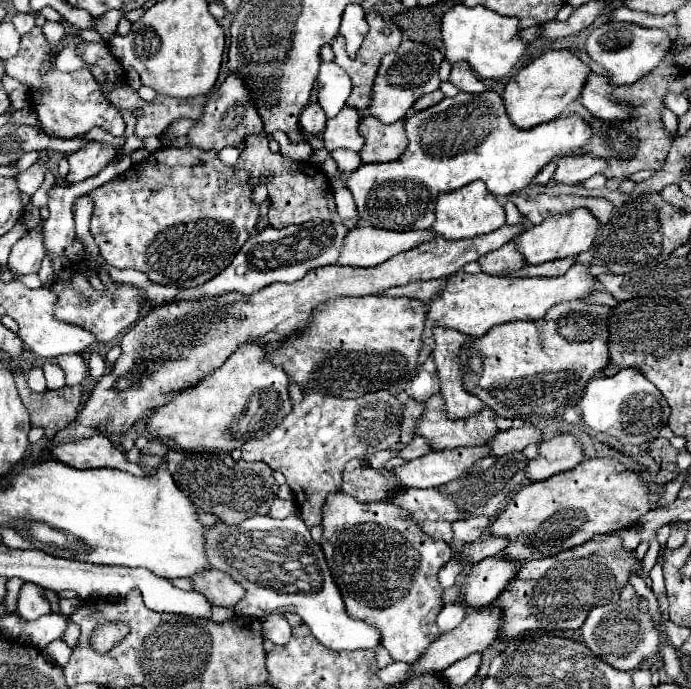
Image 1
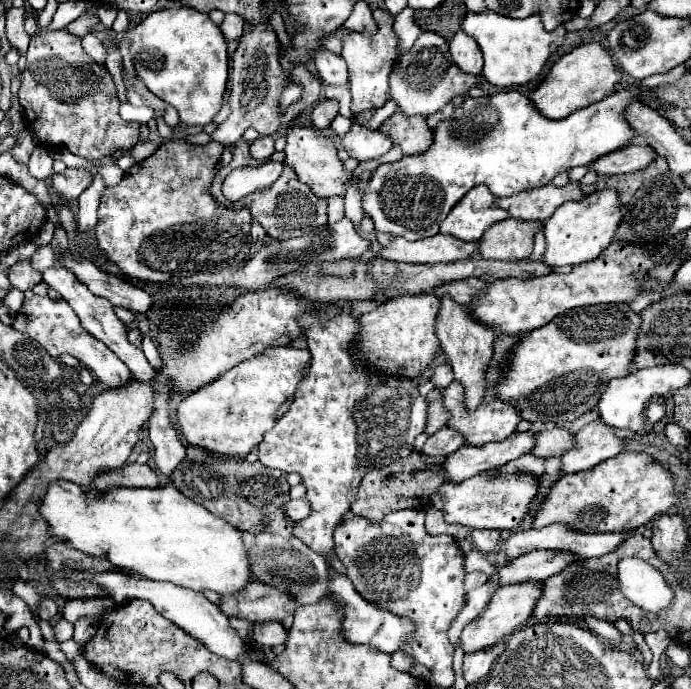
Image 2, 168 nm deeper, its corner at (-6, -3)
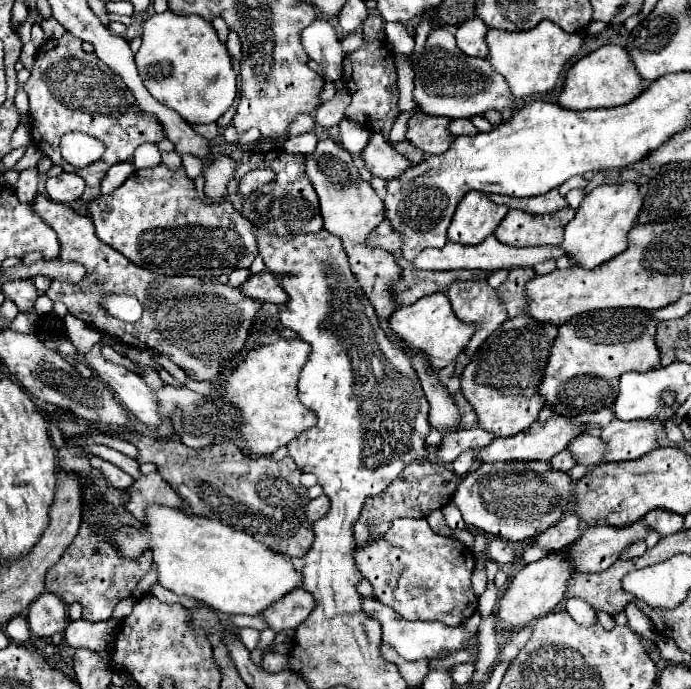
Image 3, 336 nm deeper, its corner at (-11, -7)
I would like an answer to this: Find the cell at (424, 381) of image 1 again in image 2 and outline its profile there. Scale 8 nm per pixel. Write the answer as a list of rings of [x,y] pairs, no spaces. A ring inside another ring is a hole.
[[[440,365],[440,367],[434,369],[434,373],[432,373],[432,383],[434,383],[434,387],[446,389],[452,381],[454,381],[454,375],[452,375],[452,369],[450,369],[448,365]]]

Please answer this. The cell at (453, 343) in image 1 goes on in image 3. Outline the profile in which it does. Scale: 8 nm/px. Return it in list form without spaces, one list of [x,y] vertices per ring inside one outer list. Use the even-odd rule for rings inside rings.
[[[457,281],[447,291],[447,297],[457,319],[475,325],[475,333],[465,349],[473,357],[487,337],[507,321],[507,311],[499,305],[499,297],[495,297],[495,289],[487,281]]]

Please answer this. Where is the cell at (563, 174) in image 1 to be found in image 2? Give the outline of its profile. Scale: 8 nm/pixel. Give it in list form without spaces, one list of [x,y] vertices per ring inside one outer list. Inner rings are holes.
[[[628,145],[594,161],[590,167],[596,173],[632,173],[648,167],[658,153],[650,145]]]

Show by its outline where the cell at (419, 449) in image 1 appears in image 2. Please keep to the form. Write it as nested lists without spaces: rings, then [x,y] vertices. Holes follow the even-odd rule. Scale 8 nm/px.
[[[444,427],[440,431],[436,431],[422,447],[424,455],[430,457],[448,457],[450,453],[454,453],[456,449],[460,449],[462,445],[466,445],[466,439],[462,437],[462,433],[458,433],[456,429]]]

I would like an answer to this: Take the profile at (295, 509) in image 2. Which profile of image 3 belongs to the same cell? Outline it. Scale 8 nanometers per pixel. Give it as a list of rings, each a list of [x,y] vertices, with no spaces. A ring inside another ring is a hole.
[[[321,495],[321,497],[309,501],[309,505],[305,509],[305,517],[309,523],[315,523],[317,519],[321,519],[327,513],[327,509],[329,509],[329,499],[325,495]]]

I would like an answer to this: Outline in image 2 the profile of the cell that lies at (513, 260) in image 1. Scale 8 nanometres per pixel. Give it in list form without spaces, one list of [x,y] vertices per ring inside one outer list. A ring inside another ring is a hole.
[[[514,217],[498,221],[498,225],[492,225],[484,233],[480,241],[480,253],[484,259],[528,259],[534,247],[534,235],[540,227],[540,221],[518,221]]]

